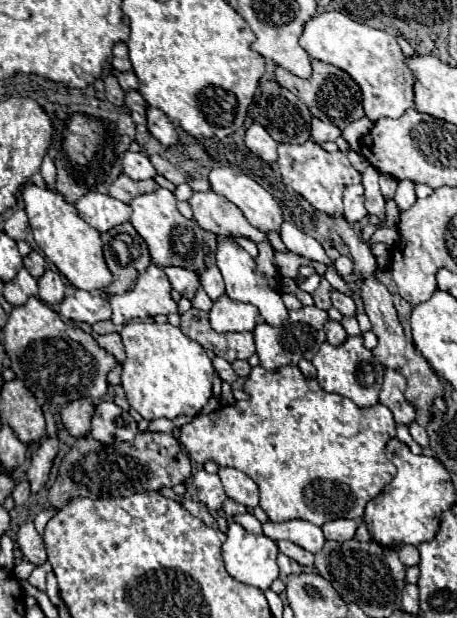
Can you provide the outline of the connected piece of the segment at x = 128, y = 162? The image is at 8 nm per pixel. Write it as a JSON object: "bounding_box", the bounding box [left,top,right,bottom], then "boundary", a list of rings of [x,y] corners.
{"bounding_box":[123,152,155,180],"boundary":[[[125,152],[123,158],[123,174],[127,174],[133,180],[149,180],[155,178],[155,168],[151,164],[151,160],[147,158],[147,154],[143,152]]]}

